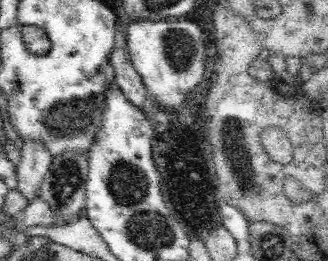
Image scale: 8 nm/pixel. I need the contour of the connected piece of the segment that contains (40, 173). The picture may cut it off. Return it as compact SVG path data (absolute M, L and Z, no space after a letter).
M43 140L22 141L23 148L20 151L22 159L16 166L17 188L30 202L41 193L44 176L49 172L53 157L50 155L50 151L46 149Z

